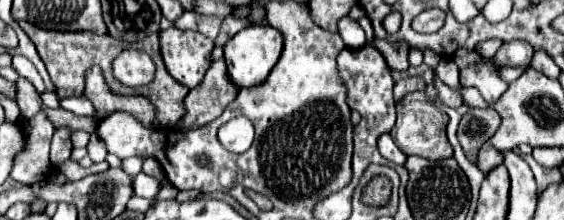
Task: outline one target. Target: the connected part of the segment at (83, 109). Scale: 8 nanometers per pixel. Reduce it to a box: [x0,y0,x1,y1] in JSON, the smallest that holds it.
[60,96,94,116]

